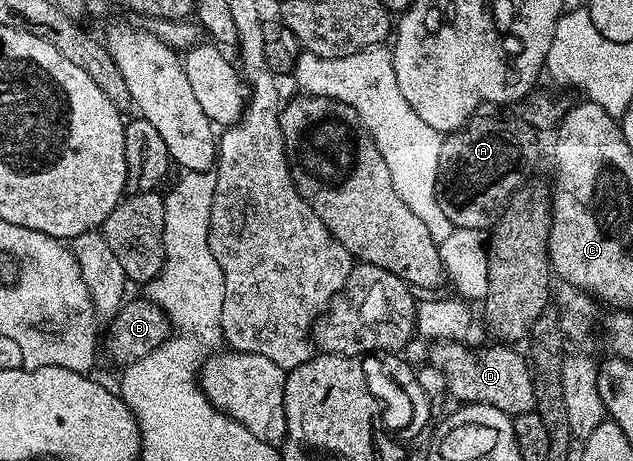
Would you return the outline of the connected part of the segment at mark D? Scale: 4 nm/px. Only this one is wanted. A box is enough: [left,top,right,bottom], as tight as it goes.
[429,340,535,418]

